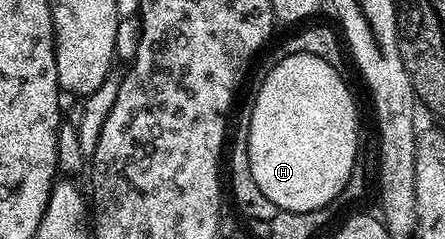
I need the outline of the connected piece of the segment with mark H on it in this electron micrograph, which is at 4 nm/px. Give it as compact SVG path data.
M313 54L286 56L267 73L252 102L252 115L246 118L250 172L254 172L254 181L265 196L274 200L277 211L310 212L333 205L346 188L358 159L360 118L356 115L356 98L344 83L341 71Z

